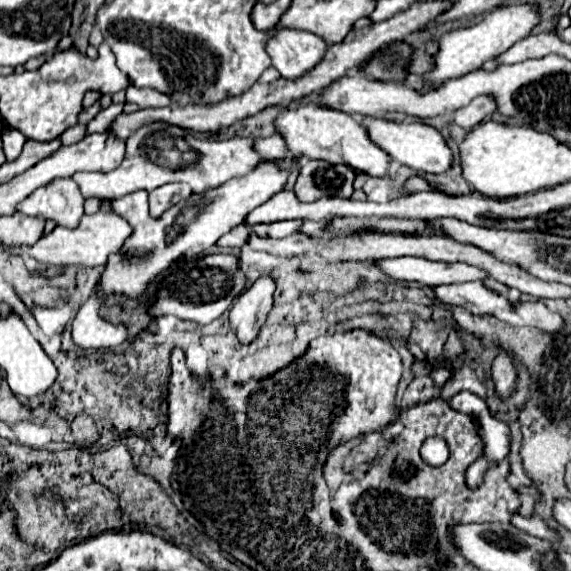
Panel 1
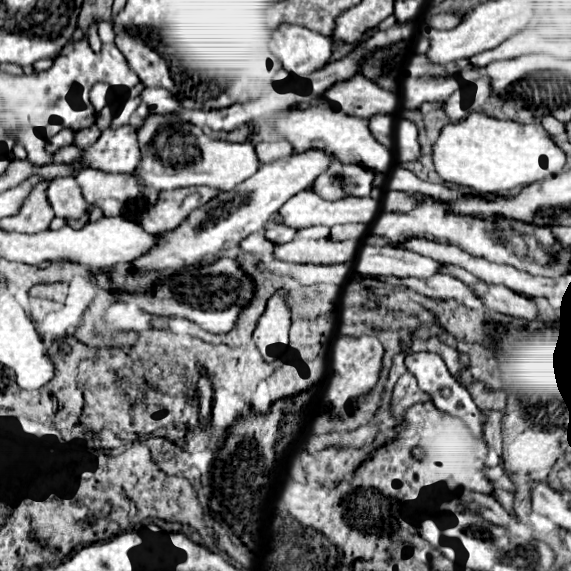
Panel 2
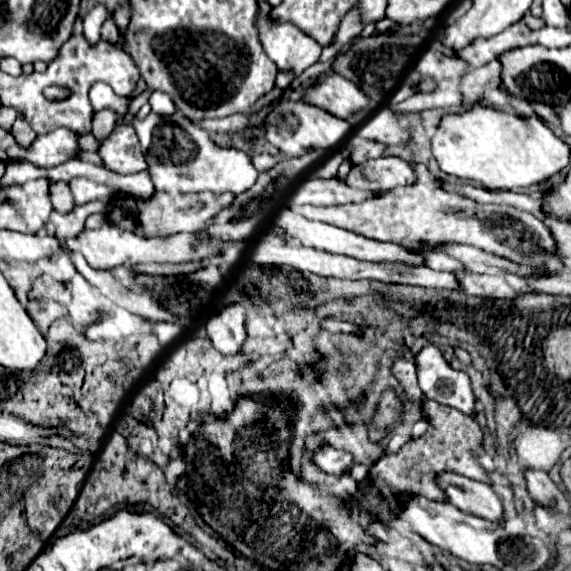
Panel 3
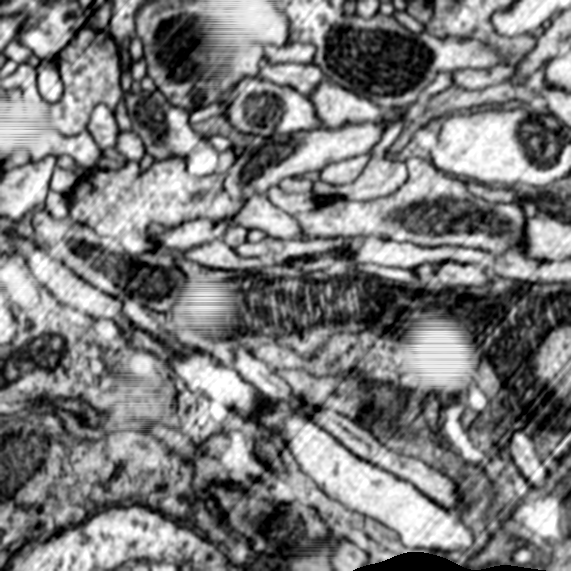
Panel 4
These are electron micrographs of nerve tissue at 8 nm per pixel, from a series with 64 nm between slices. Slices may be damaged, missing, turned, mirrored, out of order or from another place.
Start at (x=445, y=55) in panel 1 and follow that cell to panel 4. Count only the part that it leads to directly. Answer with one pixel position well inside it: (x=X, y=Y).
(x=534, y=8)

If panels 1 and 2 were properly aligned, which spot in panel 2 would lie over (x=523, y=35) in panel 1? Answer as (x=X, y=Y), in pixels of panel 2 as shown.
(x=509, y=32)

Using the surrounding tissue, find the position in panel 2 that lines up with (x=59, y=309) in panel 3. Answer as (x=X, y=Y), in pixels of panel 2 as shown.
(x=53, y=301)

